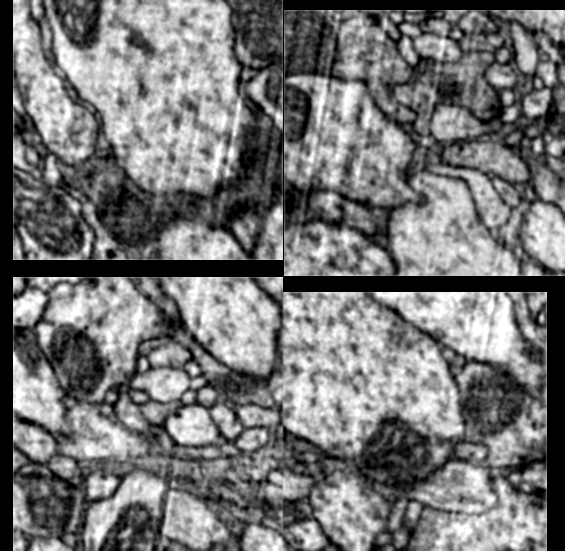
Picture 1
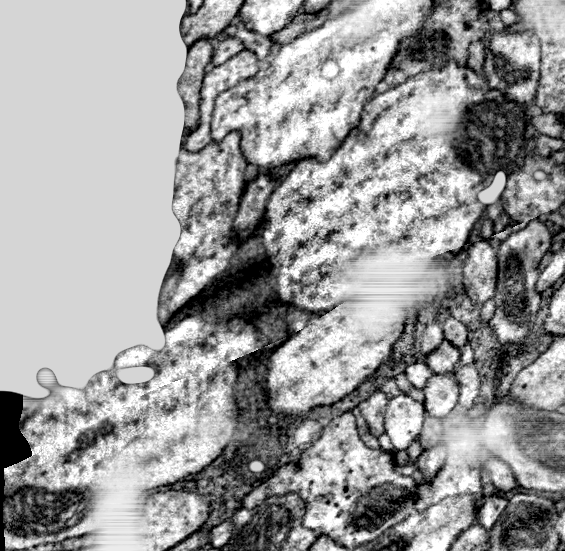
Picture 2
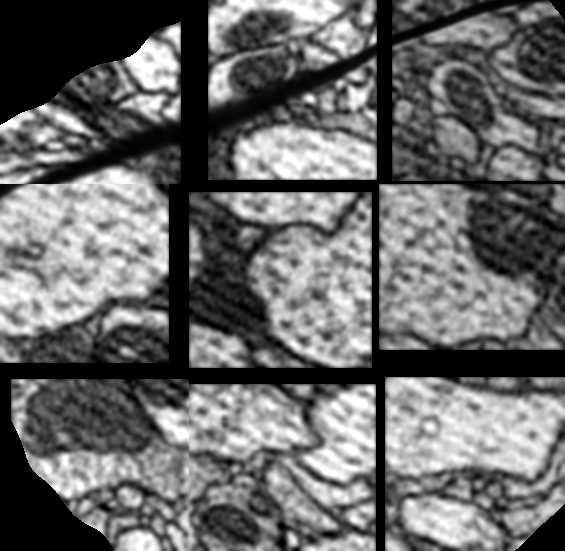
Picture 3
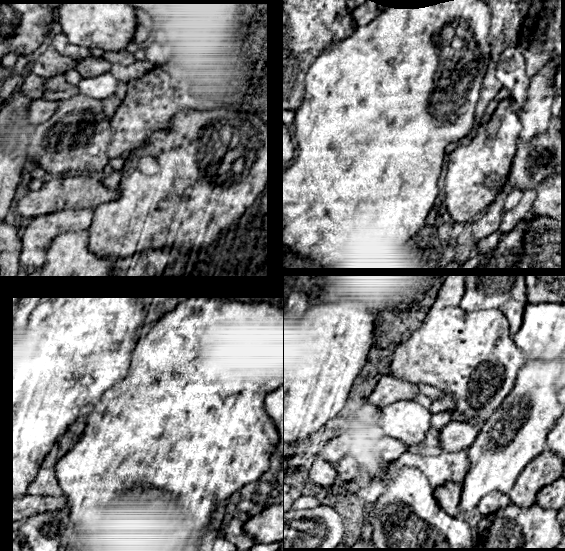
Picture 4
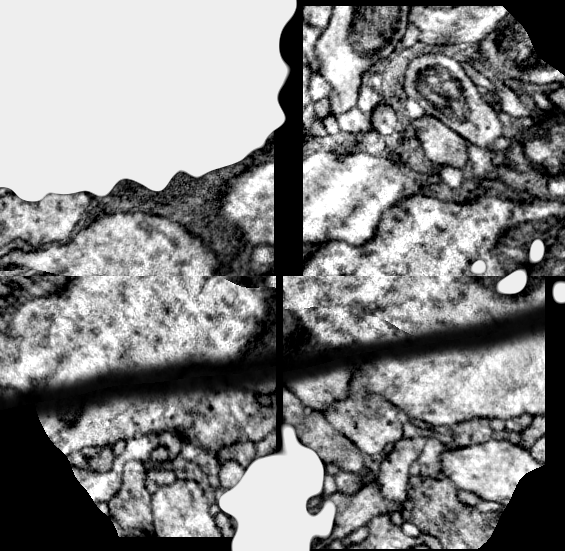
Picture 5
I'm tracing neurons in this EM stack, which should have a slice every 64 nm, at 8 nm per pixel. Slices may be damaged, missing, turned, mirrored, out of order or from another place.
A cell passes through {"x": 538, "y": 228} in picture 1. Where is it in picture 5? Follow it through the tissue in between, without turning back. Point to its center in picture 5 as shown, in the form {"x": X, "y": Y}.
{"x": 501, "y": 470}

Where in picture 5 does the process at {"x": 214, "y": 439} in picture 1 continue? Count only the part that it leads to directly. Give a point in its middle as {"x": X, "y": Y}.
{"x": 318, "y": 86}

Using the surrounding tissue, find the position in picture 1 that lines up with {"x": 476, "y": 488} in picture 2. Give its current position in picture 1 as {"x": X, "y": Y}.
{"x": 91, "y": 457}

